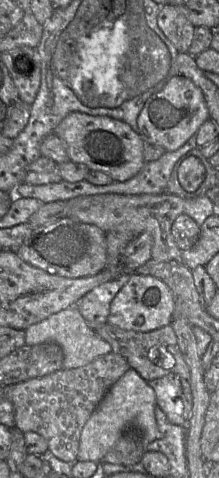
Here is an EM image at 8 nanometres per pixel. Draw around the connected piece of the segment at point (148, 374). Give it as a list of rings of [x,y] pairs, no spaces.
[[[107,322],[101,325],[90,326],[99,337],[111,345],[112,352],[123,356],[129,363],[130,367],[138,372],[147,382],[162,378],[170,373],[178,375],[182,391],[186,397],[183,398],[183,417],[186,421],[190,420],[193,406],[192,389],[190,388],[190,370],[183,358],[180,348],[178,347],[176,334],[170,325],[147,333],[122,330],[108,324]]]

